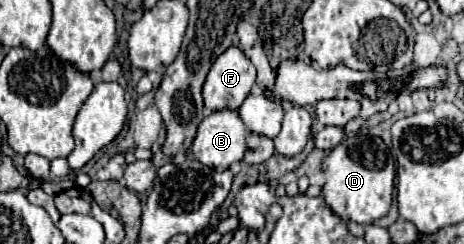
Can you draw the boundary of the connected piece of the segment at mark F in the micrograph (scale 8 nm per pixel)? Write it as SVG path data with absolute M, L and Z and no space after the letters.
M228 47L210 67L202 95L204 105L212 111L238 109L256 83L256 69L244 51Z

